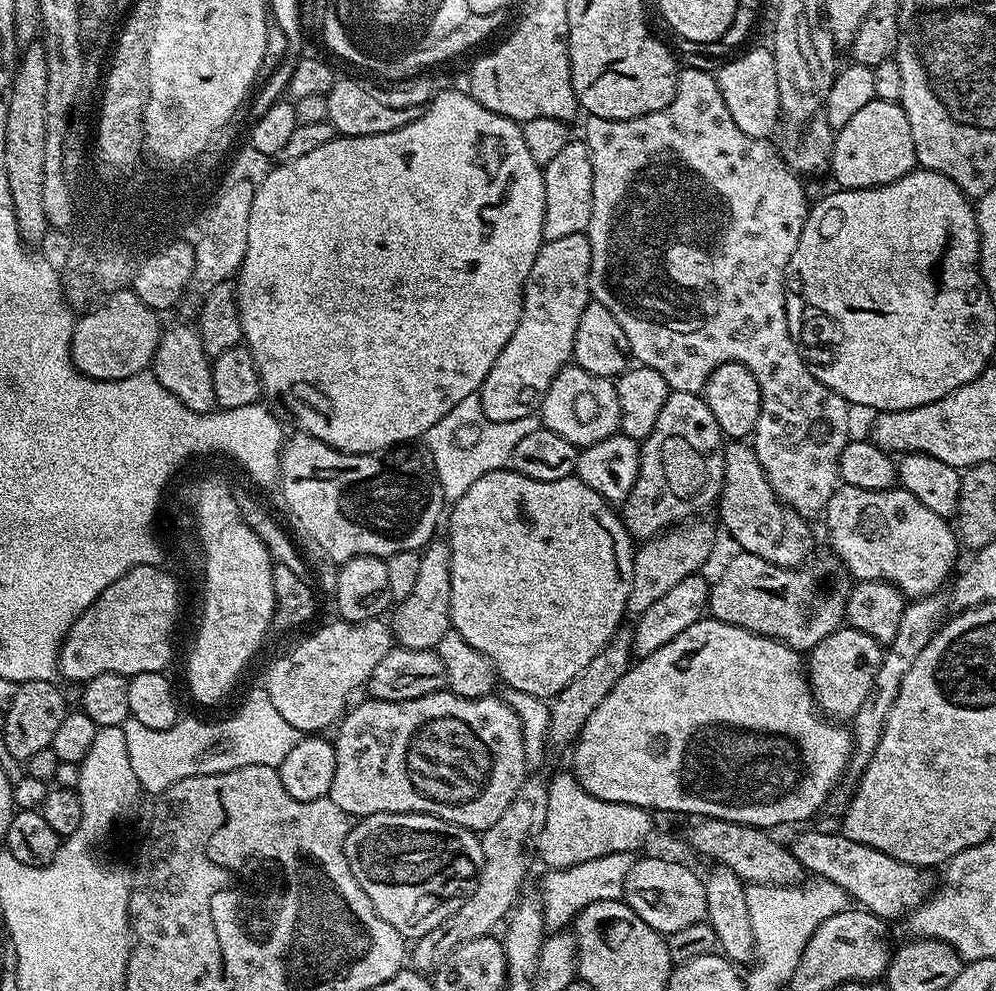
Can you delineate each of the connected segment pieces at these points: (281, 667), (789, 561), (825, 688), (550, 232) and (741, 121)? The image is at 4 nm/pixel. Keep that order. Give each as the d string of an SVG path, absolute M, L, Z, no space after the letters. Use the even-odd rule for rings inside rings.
M339 618L333 621L268 668L266 691L270 702L302 734L320 734L325 731L323 728L331 729L348 711L346 698L354 689L367 685L374 666L394 647L392 629L383 619L353 624Z
M728 442L724 445L724 485L720 488L719 508L724 528L732 535L739 551L760 556L783 568L798 568L809 563L814 546L812 524L774 494L751 443Z
M847 626L835 628L818 646L814 646L806 656L808 685L812 687L812 697L821 712L837 721L848 722L854 714L858 714L858 706L866 702L866 694L874 686L874 678L878 674L882 645L870 634L862 634L862 630L854 630Z
M573 138L549 164L543 165L543 170L546 186L546 214L542 222L544 239L587 233L590 210L594 210L594 170L590 166L590 150L583 139Z
M767 47L752 48L752 49L749 50L749 52L744 52L744 53L743 52L744 51L741 51L739 54L736 54L736 55L741 54L741 56L736 56L736 57L733 58L733 60L726 61L725 64L721 66L720 72L717 71L715 73L716 81L718 82L718 90L722 90L722 102L726 102L726 110L730 110L730 118L734 118L734 122L738 126L738 130L742 130L742 134L750 134L750 138L758 138L759 140L767 140L767 139L769 139L769 137L771 137L773 135L771 132L775 130L776 123L778 123L778 122L781 123L781 120L782 120L782 117L780 115L780 99L778 98L778 70L774 66L774 58L772 57L772 53L771 53L771 51L769 51L769 49Z

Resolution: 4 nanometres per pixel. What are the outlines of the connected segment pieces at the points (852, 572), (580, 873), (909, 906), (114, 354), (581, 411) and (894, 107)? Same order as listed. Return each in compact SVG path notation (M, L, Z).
M841 483L828 503L826 523L831 551L844 563L849 577L856 580L884 580L900 589L905 597L919 598L939 593L939 588L944 583L947 585L953 575L952 567L956 564L956 548L958 549L955 527L945 517L934 514L930 506L922 506L914 494L902 487L893 486L879 492Z
M614 853L579 862L569 868L553 868L545 871L544 885L538 893L538 899L544 910L545 929L549 933L567 929L587 904L623 900L626 874L630 874L633 863L633 853Z
M843 831L836 832L800 832L790 841L794 858L798 858L801 869L813 877L834 882L848 895L861 909L873 912L887 922L907 917L928 901L934 891L934 876L927 868L919 868L917 864L898 862L898 858L890 858L890 854L882 854L882 850L874 850L870 846L862 846L862 842L854 842L844 835Z
M131 290L105 297L73 323L70 354L74 366L95 380L125 380L141 375L151 365L162 335L162 323L156 316Z
M569 362L550 382L544 399L538 405L538 415L543 427L562 434L566 442L577 448L589 448L602 438L610 438L620 432L620 407L616 385L607 376L595 376Z
M871 100L866 106L862 106L862 110L858 110L858 114L854 114L854 118L850 118L850 122L846 122L846 126L842 126L835 133L832 141L830 176L840 183L837 185L841 189L886 186L916 167L916 151L914 138L910 134L910 122L899 103L891 104L885 100Z

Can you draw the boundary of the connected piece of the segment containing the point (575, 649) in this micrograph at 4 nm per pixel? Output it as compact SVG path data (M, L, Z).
M507 467L482 474L482 478L478 478L478 482L474 482L474 486L470 486L470 490L462 494L462 498L455 500L451 508L446 516L446 528L448 524L446 543L450 554L452 628L458 634L462 634L462 638L466 638L466 642L470 642L474 650L490 658L490 662L496 668L497 677L507 687L543 698L557 696L574 677L583 673L584 668L594 658L594 654L601 652L604 645L616 635L621 627L620 619L625 619L628 611L630 586L634 574L634 541L628 535L623 519L613 505L603 500L594 490L590 490L590 486L586 486L586 482L582 482L575 475L558 478L554 482L542 482L526 478Z

